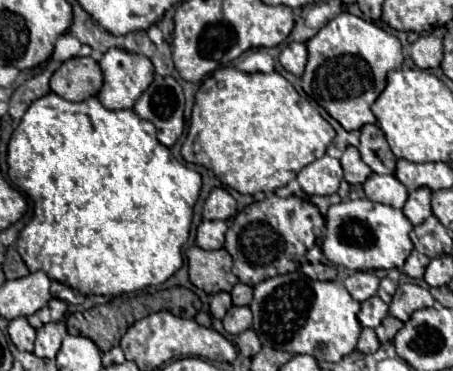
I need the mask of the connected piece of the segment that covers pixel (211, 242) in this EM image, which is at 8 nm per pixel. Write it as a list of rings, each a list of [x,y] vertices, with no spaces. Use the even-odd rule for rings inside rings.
[[[202,220],[196,234],[196,244],[204,250],[218,250],[224,246],[224,234],[226,234],[226,222],[224,220]]]

